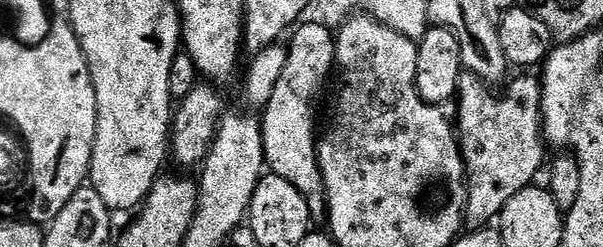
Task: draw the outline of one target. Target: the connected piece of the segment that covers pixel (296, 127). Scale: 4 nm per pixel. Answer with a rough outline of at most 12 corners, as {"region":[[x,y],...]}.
{"region":[[329,25],[289,35],[260,121],[269,173],[328,215],[314,101],[335,73]]}

